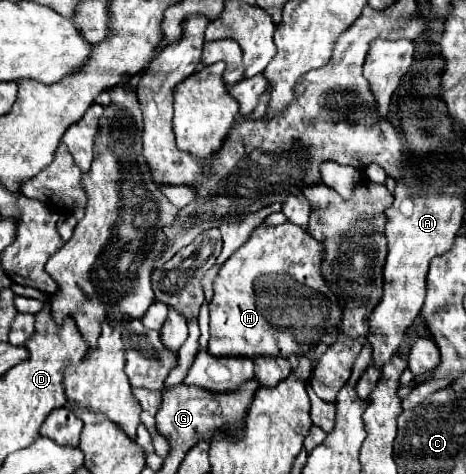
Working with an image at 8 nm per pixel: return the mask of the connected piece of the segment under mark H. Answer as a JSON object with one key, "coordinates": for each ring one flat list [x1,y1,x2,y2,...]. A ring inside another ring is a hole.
{"coordinates":[[290,221,276,225,276,227,268,227,268,225,260,225,254,229,252,237,238,249,232,253,232,257,220,267,220,273,214,281,214,297,210,301,210,341,208,341,208,353,214,357,290,357,296,355,296,345,300,345,300,341,296,341,296,337,292,337,292,333,288,333,288,329,300,329,300,325,312,325,312,309,320,307,320,297,316,297,316,293,312,293,312,289,320,289,320,293,330,293,328,285,324,283,322,275,320,275,320,267,324,261,324,247,302,227,292,225]]}

